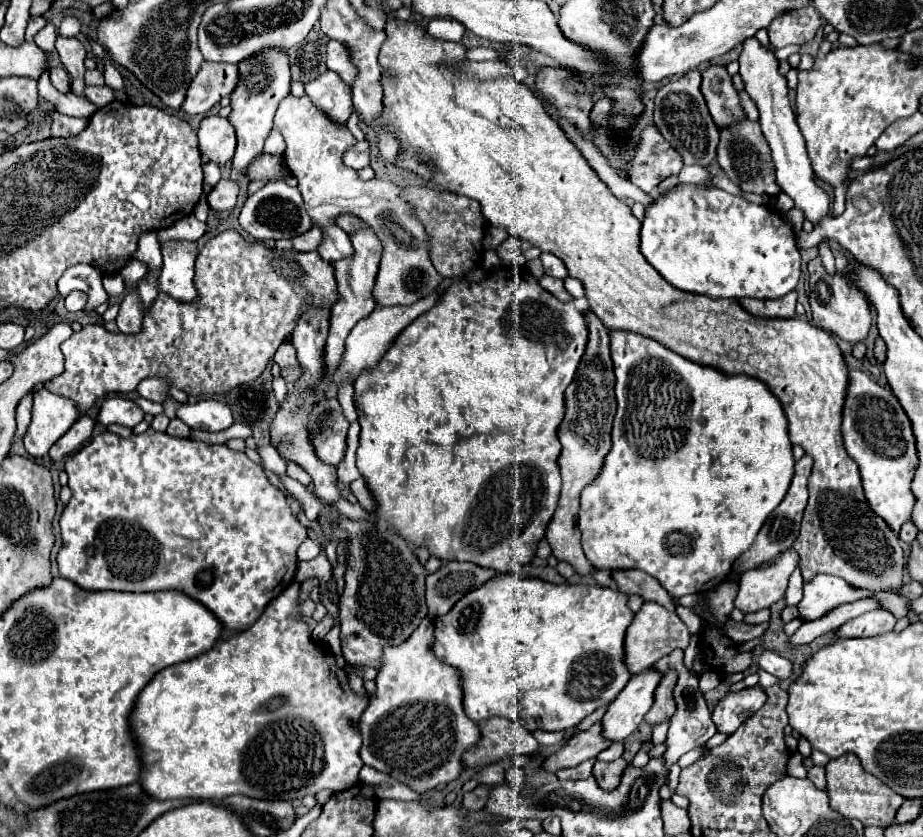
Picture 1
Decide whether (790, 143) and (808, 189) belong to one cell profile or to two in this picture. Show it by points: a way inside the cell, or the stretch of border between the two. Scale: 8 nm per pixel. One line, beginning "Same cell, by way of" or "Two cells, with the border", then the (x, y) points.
Same cell, by way of (804, 174)

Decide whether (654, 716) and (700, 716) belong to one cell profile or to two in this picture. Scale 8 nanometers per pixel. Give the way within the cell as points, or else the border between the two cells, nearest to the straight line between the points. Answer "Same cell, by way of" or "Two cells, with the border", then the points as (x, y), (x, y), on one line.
Two cells, with the border (662, 673), (667, 673), (670, 669), (672, 669), (676, 671), (676, 675), (678, 675), (677, 685), (674, 689), (676, 712), (671, 719)

